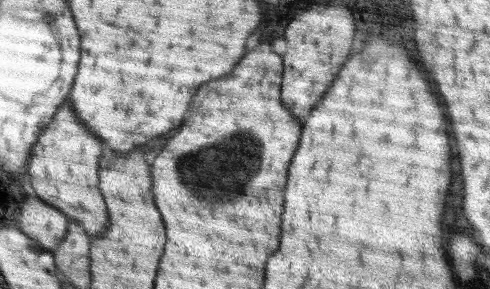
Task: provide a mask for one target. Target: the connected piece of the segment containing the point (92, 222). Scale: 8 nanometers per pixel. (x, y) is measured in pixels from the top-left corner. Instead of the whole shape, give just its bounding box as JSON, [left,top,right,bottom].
[27,106,108,238]

